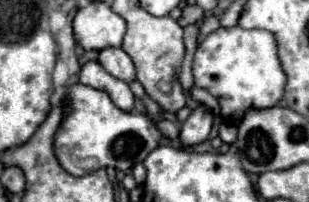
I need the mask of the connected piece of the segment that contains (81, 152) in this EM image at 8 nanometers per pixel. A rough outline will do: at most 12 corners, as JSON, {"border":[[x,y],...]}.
{"border":[[66,88],[54,136],[72,176],[130,170],[160,142],[148,114]]}

